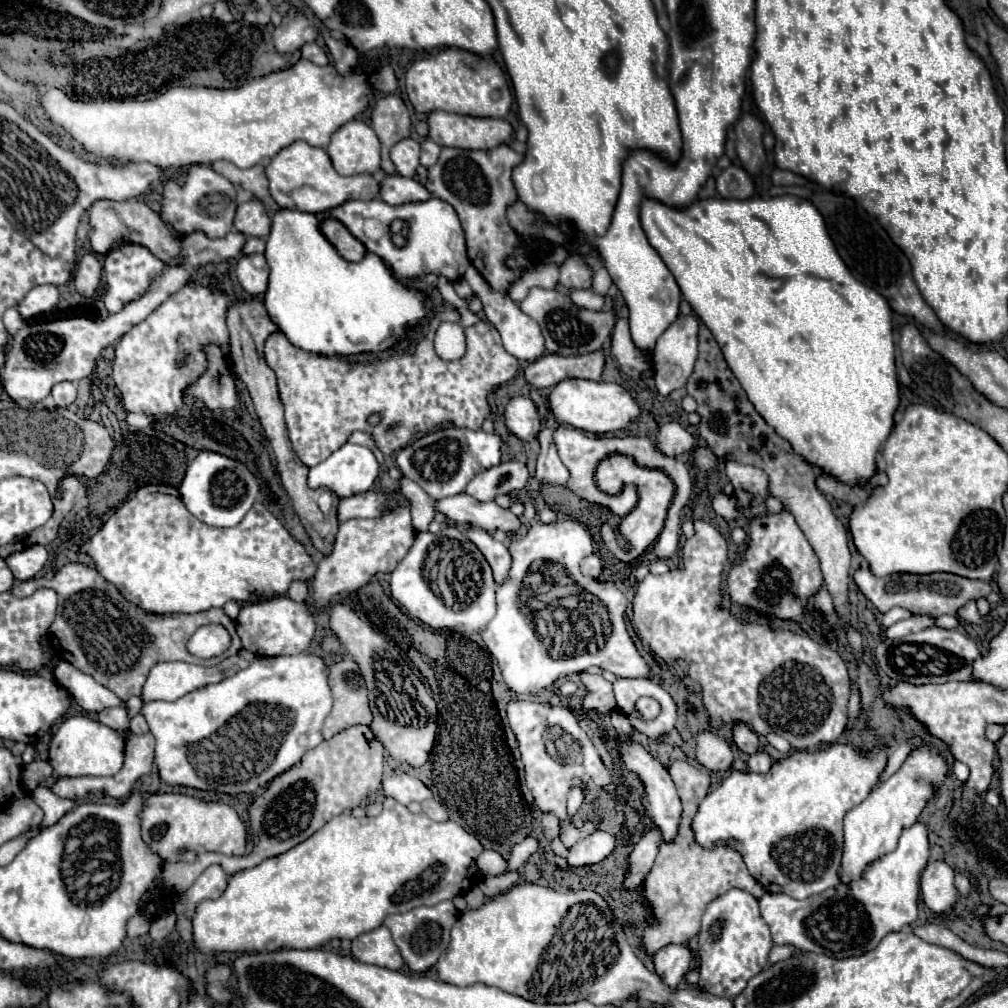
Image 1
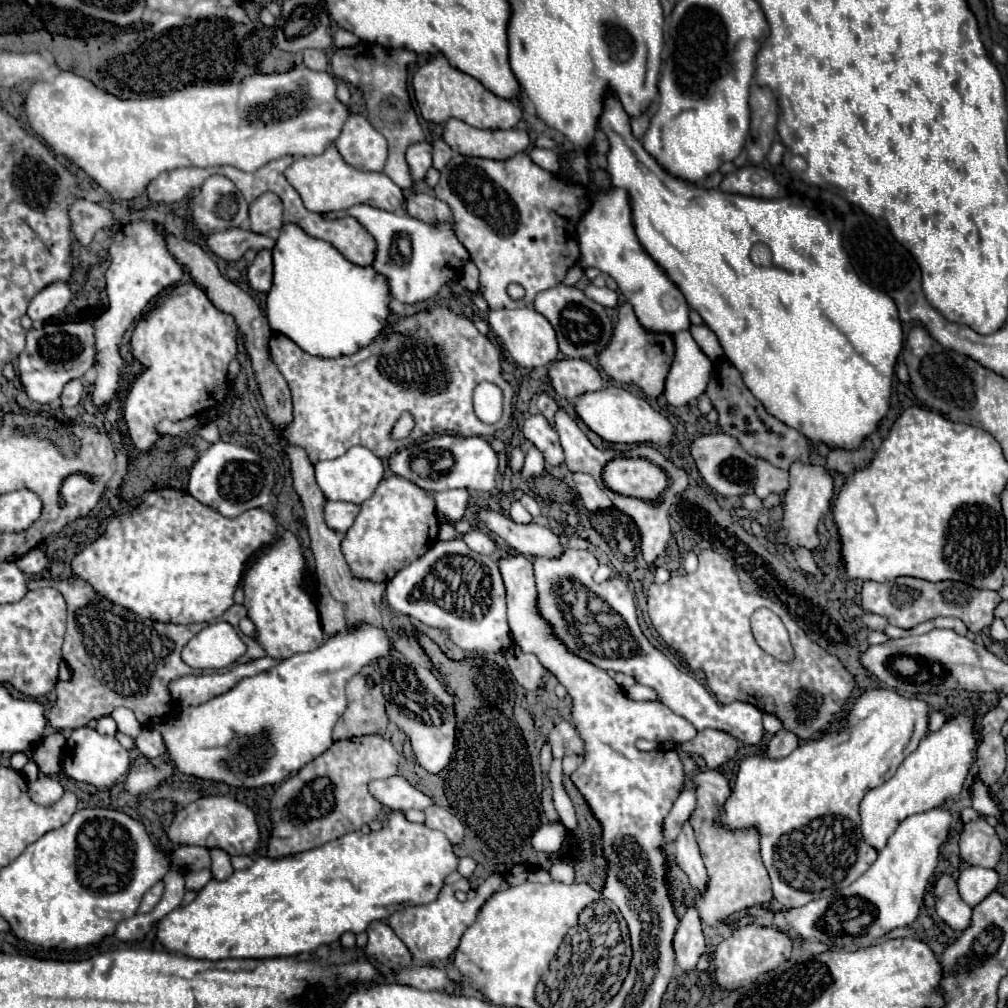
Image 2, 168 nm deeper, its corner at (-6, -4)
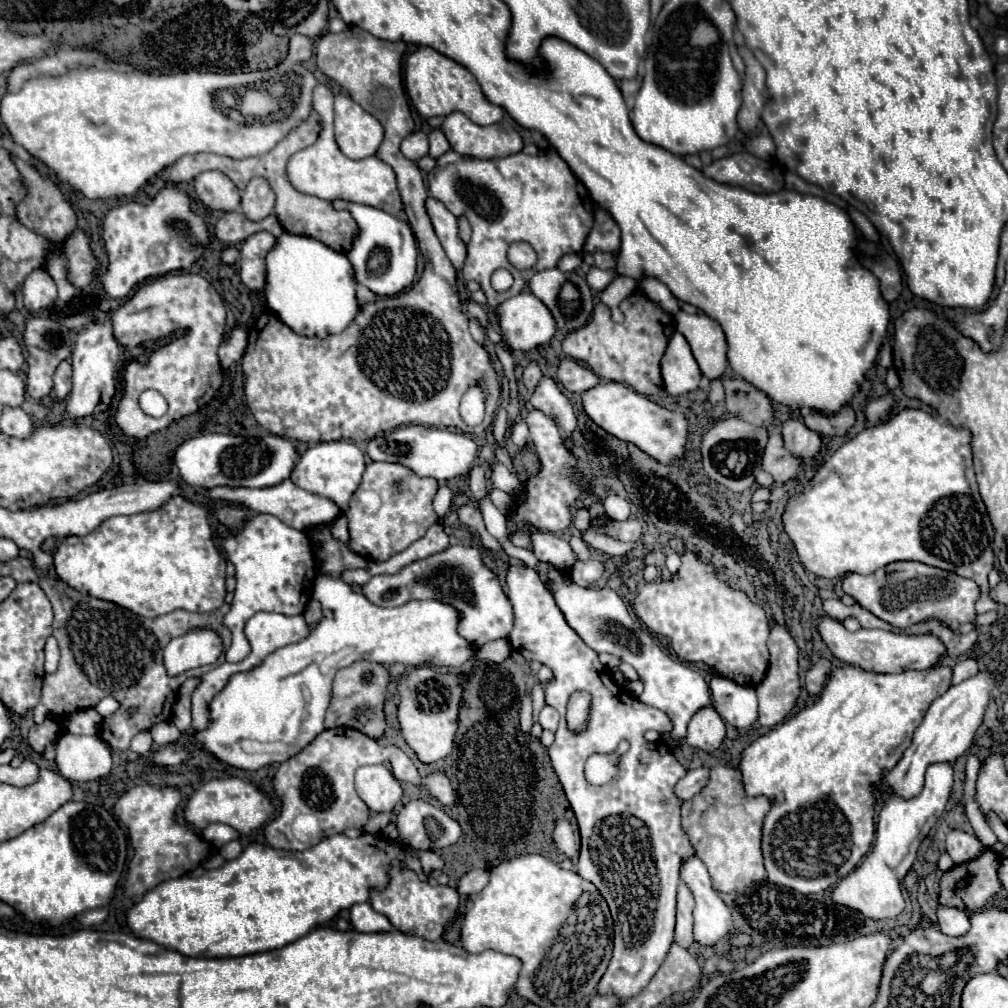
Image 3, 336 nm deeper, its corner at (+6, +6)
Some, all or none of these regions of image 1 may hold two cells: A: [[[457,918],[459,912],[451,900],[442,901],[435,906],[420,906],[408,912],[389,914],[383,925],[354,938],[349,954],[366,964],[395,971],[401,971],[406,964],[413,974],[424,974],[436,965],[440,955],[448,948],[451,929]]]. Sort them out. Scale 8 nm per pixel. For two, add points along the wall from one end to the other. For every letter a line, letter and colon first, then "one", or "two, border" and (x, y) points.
A: two, border (382, 925), (391, 934), (391, 938), (405, 963)

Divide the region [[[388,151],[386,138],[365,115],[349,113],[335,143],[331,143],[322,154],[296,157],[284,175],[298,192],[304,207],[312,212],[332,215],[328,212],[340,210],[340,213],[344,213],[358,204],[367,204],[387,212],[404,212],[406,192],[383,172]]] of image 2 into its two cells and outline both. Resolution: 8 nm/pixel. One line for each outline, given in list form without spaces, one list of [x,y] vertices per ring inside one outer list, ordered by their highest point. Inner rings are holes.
[[[349,113],[335,141],[347,164],[365,172],[381,172],[388,157],[388,142],[363,114]]]
[[[331,143],[322,154],[299,156],[284,171],[290,185],[304,203],[304,207],[312,212],[332,215],[328,212],[340,210],[344,213],[351,206],[367,204],[387,212],[404,212],[406,192],[388,178],[383,171],[365,172],[347,164],[338,152],[335,143]]]

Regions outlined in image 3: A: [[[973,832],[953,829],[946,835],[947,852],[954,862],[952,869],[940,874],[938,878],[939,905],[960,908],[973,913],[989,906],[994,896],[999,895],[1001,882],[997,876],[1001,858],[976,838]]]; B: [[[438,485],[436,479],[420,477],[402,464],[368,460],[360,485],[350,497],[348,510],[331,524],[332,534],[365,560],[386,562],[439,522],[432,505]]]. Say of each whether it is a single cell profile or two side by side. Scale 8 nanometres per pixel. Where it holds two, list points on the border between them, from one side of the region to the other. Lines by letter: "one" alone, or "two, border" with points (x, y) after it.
A: two, border (987, 848), (974, 859), (955, 865)
B: two, border (344, 513), (348, 532), (347, 543)

